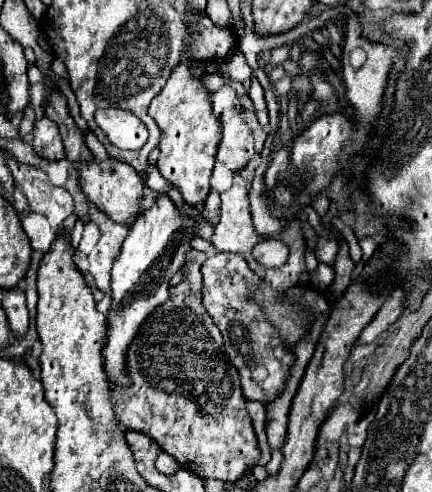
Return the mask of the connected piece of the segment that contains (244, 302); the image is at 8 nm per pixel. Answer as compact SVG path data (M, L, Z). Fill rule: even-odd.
M215 253L207 257L207 261L203 263L201 275L203 275L203 305L207 307L207 313L211 315L213 323L219 327L225 341L225 351L241 375L241 385L245 387L243 391L245 399L271 403L285 389L285 381L289 377L289 369L295 357L291 351L287 351L283 339L279 337L279 331L267 321L265 313L259 309L259 305L255 305L249 293L251 291L249 283L257 283L255 273L247 267L243 255ZM255 365L265 367L267 371L265 379L257 381L251 377Z

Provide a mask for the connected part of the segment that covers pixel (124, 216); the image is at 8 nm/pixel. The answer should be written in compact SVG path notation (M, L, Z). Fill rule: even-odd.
M109 157L105 161L97 161L97 159L79 161L77 171L79 171L81 191L99 211L103 211L107 217L115 219L117 223L129 225L131 221L135 221L135 217L139 215L139 199L143 195L145 185L131 165L127 165L125 161L115 161Z

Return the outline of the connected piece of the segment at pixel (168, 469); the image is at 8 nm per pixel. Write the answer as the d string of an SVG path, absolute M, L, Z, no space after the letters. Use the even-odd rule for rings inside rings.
M163 451L157 455L155 467L157 467L157 471L161 471L161 473L165 473L165 475L173 475L173 473L179 469L177 461L175 461L171 455L165 455Z

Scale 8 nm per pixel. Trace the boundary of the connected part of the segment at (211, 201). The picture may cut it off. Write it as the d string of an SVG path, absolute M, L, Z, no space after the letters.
M211 191L205 201L204 210L201 215L212 226L215 226L219 222L220 204L220 196L216 192Z

